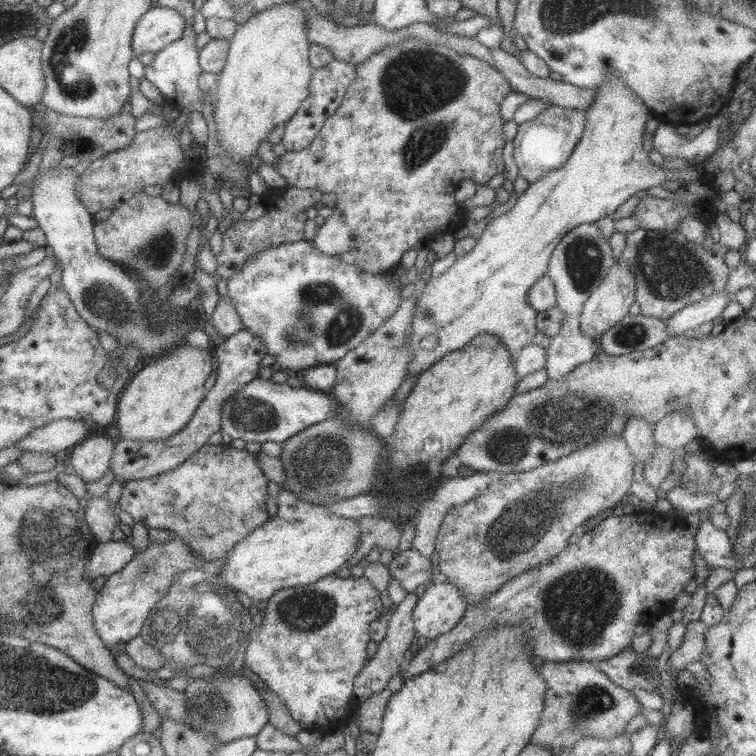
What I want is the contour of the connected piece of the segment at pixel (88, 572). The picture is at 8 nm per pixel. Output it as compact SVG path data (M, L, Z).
M121 540L118 542L96 544L85 566L83 578L94 581L98 576L110 576L118 572L127 562L132 560L135 548L132 544Z

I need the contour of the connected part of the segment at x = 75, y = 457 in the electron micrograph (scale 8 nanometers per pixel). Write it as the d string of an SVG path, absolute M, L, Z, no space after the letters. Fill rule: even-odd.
M94 435L69 450L70 466L84 482L96 482L111 468L114 449L110 437Z

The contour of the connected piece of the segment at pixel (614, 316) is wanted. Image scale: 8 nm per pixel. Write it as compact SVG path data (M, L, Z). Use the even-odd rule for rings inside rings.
M616 260L608 274L604 276L602 284L592 292L592 296L584 302L583 312L581 313L580 332L586 337L597 341L602 334L612 329L614 324L618 324L626 314L629 314L630 308L635 303L636 297L636 278L630 270L626 261Z

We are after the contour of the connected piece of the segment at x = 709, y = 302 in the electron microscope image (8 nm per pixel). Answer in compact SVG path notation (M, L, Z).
M726 291L714 293L714 295L698 302L690 304L688 307L678 310L678 312L668 320L668 335L676 337L682 335L686 330L698 329L706 322L713 321L716 317L721 316L725 308L733 300L730 299Z

